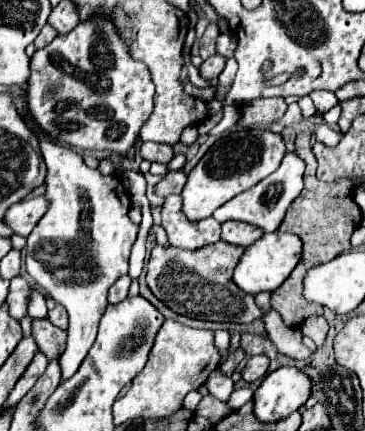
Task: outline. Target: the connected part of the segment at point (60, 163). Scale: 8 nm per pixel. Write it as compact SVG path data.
M24 108L24 122L38 136L40 152L42 152L44 164L48 168L48 174L46 174L48 188L46 188L44 196L50 200L48 212L44 214L44 218L36 224L36 228L28 236L26 270L46 290L48 296L52 296L60 306L66 308L66 312L70 316L68 342L66 342L64 354L60 356L60 384L62 384L76 374L76 370L80 368L82 360L86 358L88 350L92 348L92 344L96 340L98 324L100 324L100 318L106 310L108 288L122 274L128 274L128 258L130 258L130 248L132 248L136 234L138 234L138 224L134 224L128 218L130 200L128 200L128 192L124 188L124 182L120 178L104 176L98 170L88 168L80 154L76 154L70 148L60 146L48 134L44 134L42 128L36 126L36 122L32 122L32 116L26 108Z

